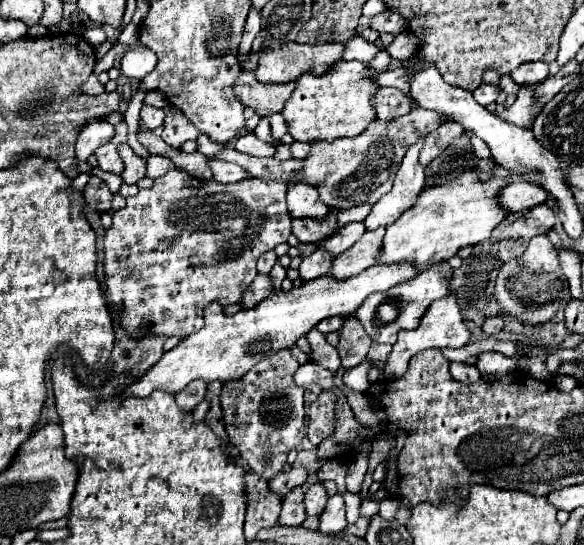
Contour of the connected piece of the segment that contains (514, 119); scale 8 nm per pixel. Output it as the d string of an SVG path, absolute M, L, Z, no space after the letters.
M521 86L515 104L511 108L507 108L507 112L503 114L503 120L517 124L517 126L531 128L535 116L539 116L541 110L543 110L543 104L539 104L539 98L535 96L535 92L531 88Z

